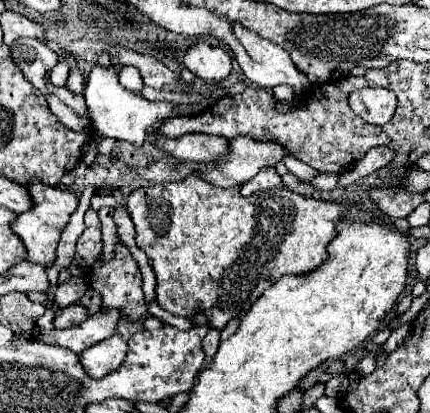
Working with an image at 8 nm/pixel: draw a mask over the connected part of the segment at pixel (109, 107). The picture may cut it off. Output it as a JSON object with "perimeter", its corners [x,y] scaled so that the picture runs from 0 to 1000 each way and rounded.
{"perimeter":[[[230,153],[216,157],[202,206],[198,206],[198,245],[207,264],[207,283],[216,293],[216,308],[240,327],[240,332],[263,332],[263,337],[286,337],[305,341],[309,351],[333,351],[333,327],[342,322],[347,308],[360,303],[360,293],[374,293],[384,283],[407,283],[407,259],[416,259],[407,245],[342,245],[337,235],[323,235],[319,225],[305,225],[286,215],[272,196],[272,172],[263,157],[235,162]]]}

